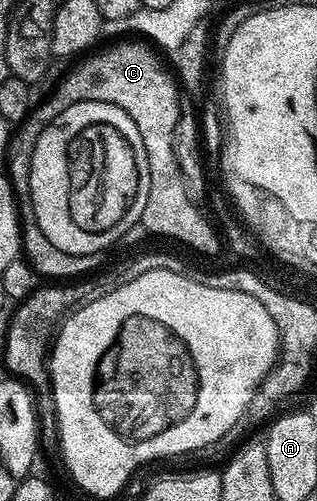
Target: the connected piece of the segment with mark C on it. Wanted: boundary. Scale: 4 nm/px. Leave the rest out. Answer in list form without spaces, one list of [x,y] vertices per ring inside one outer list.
[[[145,41],[115,42],[118,42],[115,46],[95,49],[79,57],[50,94],[31,109],[26,119],[17,123],[16,130],[20,133],[38,130],[38,126],[47,126],[52,120],[56,120],[56,116],[60,116],[64,108],[72,108],[72,104],[81,102],[116,104],[116,108],[124,108],[124,112],[132,116],[132,124],[136,124],[140,140],[144,140],[144,152],[148,152],[148,204],[144,204],[141,229],[146,234],[159,234],[175,243],[186,238],[183,247],[194,242],[191,251],[196,246],[202,246],[202,256],[212,256],[218,250],[218,230],[214,224],[206,226],[206,222],[198,216],[198,204],[188,198],[186,178],[182,174],[175,150],[175,135],[179,131],[179,118],[184,111],[184,106],[178,103],[179,83],[174,83],[175,75],[168,69],[167,63],[162,63],[157,58],[159,55]]]

